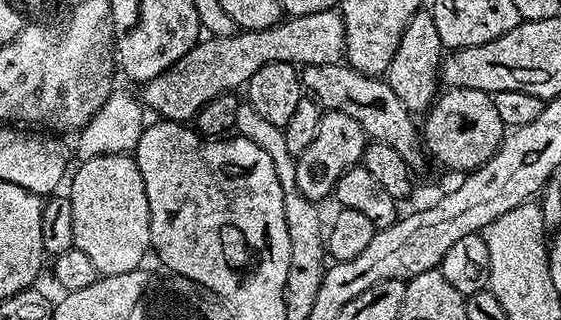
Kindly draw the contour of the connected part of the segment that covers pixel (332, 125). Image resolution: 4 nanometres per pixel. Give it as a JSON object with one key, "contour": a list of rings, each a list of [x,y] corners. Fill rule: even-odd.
{"contour":[[[323,111],[319,117],[317,133],[313,141],[295,159],[295,186],[297,190],[312,201],[320,201],[332,194],[335,183],[345,172],[360,162],[363,150],[369,144],[369,136],[365,129],[349,113]]]}

